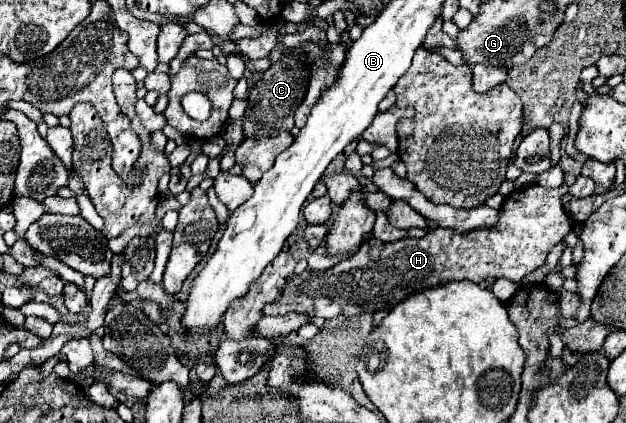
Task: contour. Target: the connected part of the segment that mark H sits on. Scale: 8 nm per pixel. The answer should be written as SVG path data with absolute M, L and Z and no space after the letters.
M525 185L505 197L499 209L499 221L493 227L471 229L459 233L455 229L435 229L421 239L399 239L383 243L371 239L359 251L327 271L303 271L287 281L281 295L263 307L265 315L303 313L309 317L333 319L339 313L347 317L359 313L375 313L379 309L393 309L399 301L415 291L429 289L451 279L469 279L483 283L487 277L507 277L519 283L527 273L541 267L553 245L563 241L565 233L573 229L567 217L561 195L569 189L545 189L541 185Z

